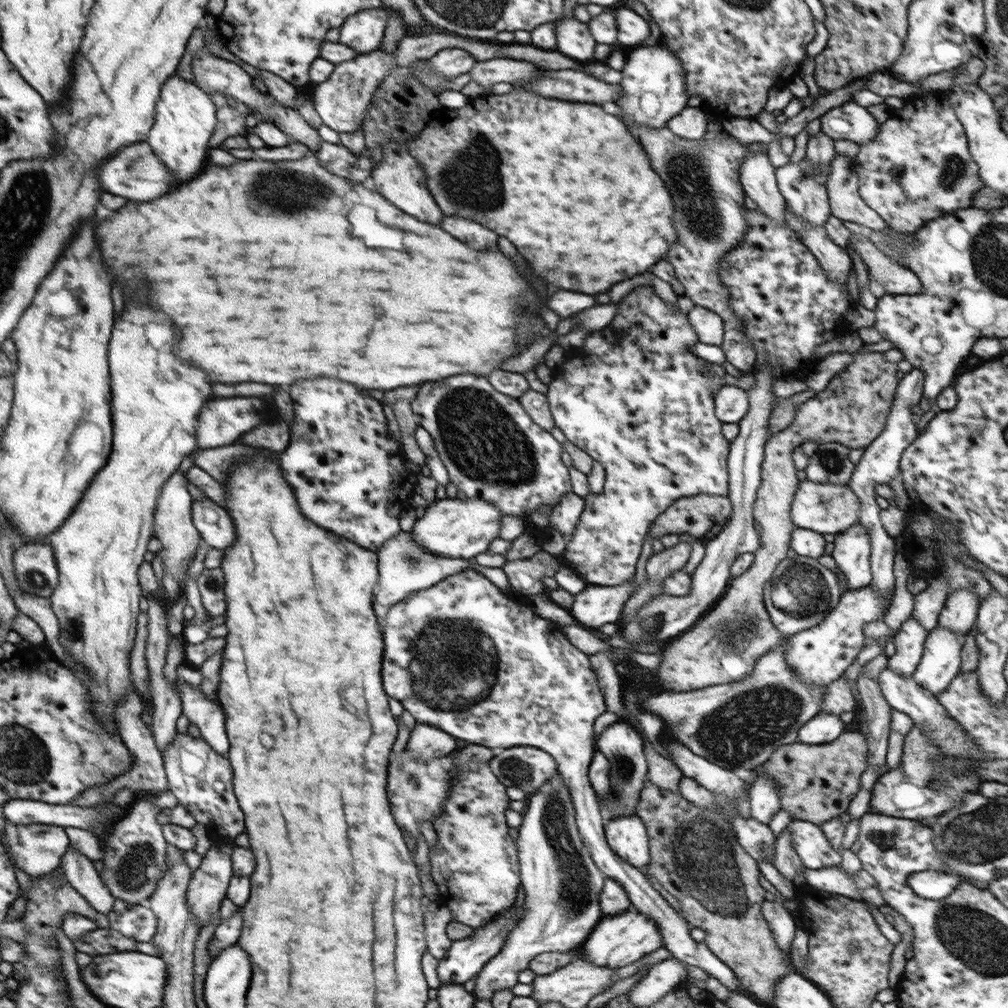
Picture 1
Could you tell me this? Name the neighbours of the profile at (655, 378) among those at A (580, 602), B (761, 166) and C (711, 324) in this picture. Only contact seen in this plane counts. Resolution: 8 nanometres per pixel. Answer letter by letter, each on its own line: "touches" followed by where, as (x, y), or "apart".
A: touches (611, 585)
B: apart
C: touches (693, 327)

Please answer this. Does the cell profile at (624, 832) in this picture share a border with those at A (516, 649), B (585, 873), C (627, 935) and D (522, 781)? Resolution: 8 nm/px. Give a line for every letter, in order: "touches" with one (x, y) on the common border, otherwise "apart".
A: touches (615, 852)
B: apart
C: apart
D: apart

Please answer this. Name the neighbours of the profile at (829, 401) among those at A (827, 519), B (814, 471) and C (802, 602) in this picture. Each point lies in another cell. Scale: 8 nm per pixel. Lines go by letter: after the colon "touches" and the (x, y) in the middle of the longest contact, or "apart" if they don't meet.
A: touches (790, 506)
B: touches (835, 442)
C: touches (764, 603)

